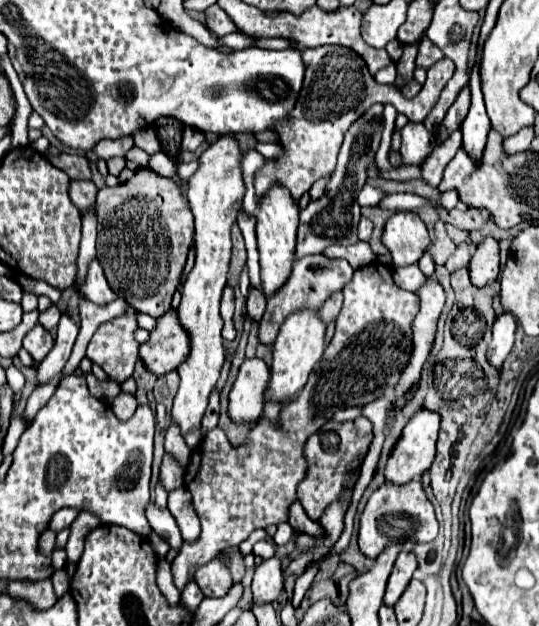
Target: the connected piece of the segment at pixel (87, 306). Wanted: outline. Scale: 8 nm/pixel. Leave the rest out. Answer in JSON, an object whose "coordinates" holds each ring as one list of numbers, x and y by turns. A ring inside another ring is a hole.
{"coordinates":[[79,294,79,318,81,318,81,330,79,330,79,336,77,336,77,342,73,346,73,352,71,352,71,358,67,360,67,366,63,370,63,376,65,374,71,374,81,358,85,356,85,348,91,340,91,336,95,334,97,326,101,322,109,322,117,316,123,316,127,312,127,302,125,300,115,300,107,306,97,306,93,304,91,300,87,300,83,294]]}

